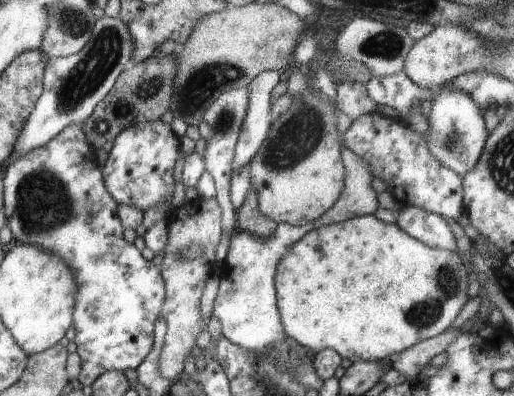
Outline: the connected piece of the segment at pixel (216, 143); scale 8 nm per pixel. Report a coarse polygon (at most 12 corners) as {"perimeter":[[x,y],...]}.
{"perimeter":[[248,86],[222,93],[202,115],[212,138],[204,169],[212,175],[221,233],[236,231],[231,161],[248,107]]}

